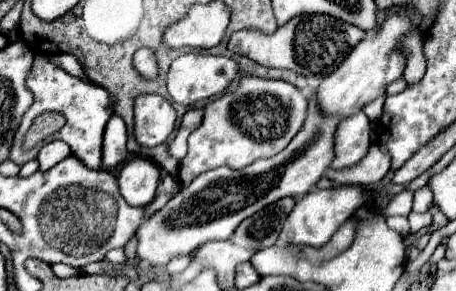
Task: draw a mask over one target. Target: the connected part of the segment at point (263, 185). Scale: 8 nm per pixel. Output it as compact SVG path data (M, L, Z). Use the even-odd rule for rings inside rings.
M312 94L308 98L308 116L306 116L304 126L280 154L266 158L266 160L258 160L242 170L230 170L226 166L220 166L210 172L204 172L198 178L194 178L194 182L190 186L182 188L162 210L148 216L134 234L134 238L138 240L138 244L136 244L138 258L152 266L166 266L172 258L192 254L198 246L202 246L208 240L230 238L242 220L256 214L258 210L262 210L266 204L276 202L284 196L304 196L312 186L316 186L316 182L326 174L326 170L330 168L330 164L334 160L334 136L336 136L336 128L338 128L340 120L342 120L342 116L324 114L318 106L316 96Z

